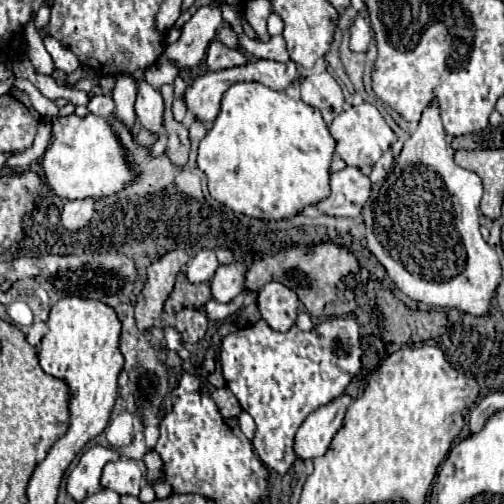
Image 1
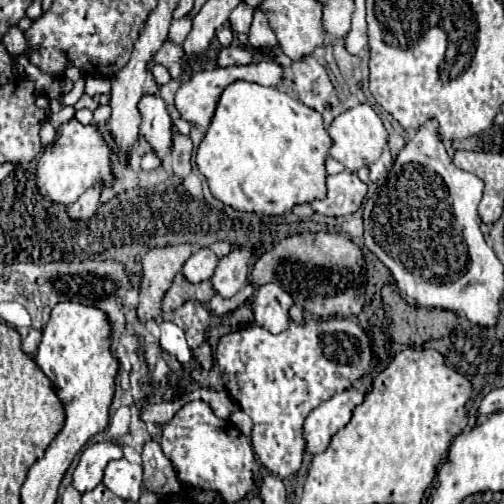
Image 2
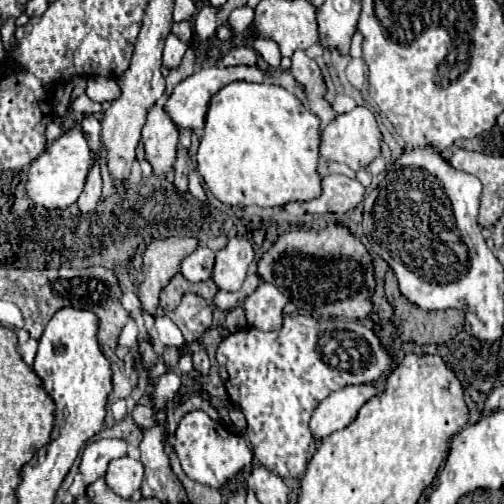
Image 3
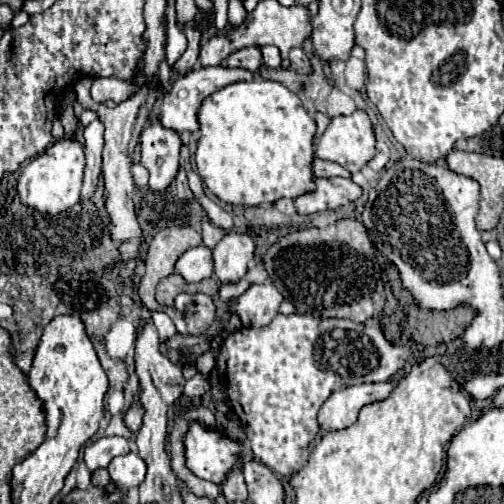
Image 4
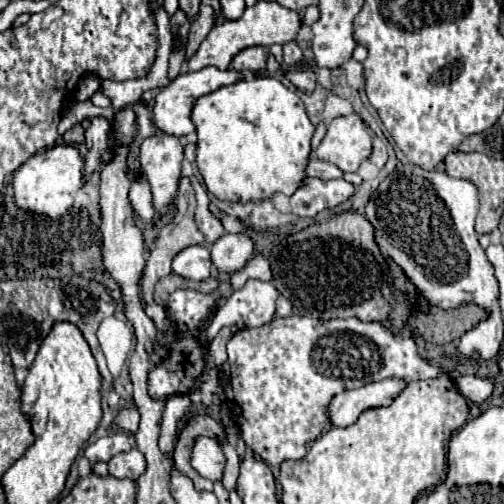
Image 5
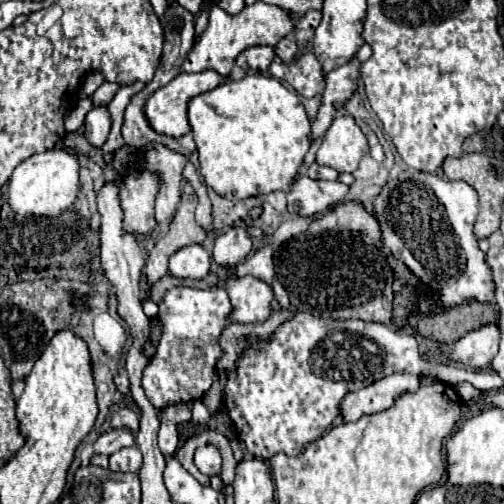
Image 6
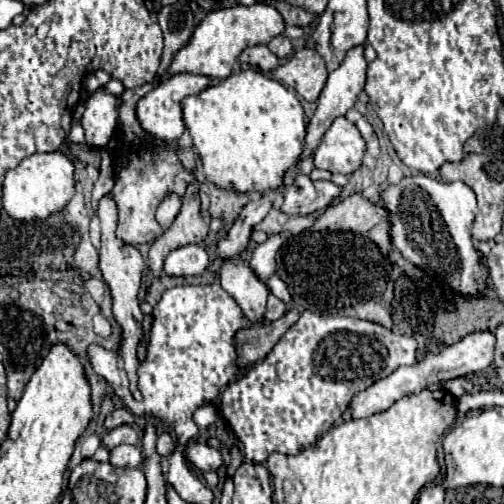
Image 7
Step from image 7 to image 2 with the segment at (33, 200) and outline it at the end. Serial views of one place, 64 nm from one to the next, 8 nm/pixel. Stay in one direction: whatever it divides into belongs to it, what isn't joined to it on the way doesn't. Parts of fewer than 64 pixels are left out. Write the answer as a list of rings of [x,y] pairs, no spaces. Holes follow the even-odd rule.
[[[68,120],[58,128],[56,140],[44,148],[36,162],[36,188],[46,202],[72,204],[94,184],[112,184],[110,148],[104,144],[98,126],[82,126],[78,120]]]

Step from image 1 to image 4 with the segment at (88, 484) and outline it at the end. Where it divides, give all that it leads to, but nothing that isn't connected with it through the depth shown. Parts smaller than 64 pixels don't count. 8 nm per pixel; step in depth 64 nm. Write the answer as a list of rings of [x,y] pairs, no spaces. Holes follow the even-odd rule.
[[[120,436],[100,438],[94,444],[86,446],[84,462],[90,468],[90,472],[94,472],[96,468],[106,468],[112,458],[122,456],[122,454],[128,454],[128,446],[122,446],[122,438]]]

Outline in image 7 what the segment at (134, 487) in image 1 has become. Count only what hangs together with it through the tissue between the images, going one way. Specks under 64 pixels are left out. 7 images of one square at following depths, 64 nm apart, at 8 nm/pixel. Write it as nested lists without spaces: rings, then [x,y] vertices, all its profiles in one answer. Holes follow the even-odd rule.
[[[120,444],[110,450],[110,464],[112,466],[122,466],[122,468],[136,468],[142,462],[142,450],[140,446],[132,444]]]

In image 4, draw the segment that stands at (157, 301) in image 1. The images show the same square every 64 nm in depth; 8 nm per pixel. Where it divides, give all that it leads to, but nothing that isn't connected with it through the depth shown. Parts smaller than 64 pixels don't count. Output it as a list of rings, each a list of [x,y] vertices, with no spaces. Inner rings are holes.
[[[174,224],[172,228],[164,228],[154,236],[144,260],[146,272],[138,288],[138,296],[148,310],[160,308],[154,300],[156,284],[174,272],[174,264],[180,254],[184,254],[188,248],[198,246],[200,242],[202,236],[190,224]]]

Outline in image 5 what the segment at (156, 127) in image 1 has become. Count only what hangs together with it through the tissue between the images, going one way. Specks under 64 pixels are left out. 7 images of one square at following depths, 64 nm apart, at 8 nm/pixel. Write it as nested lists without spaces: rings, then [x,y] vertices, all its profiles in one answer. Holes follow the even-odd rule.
[[[158,134],[140,144],[140,164],[152,186],[154,210],[160,216],[170,212],[182,176],[184,150],[176,136]]]

